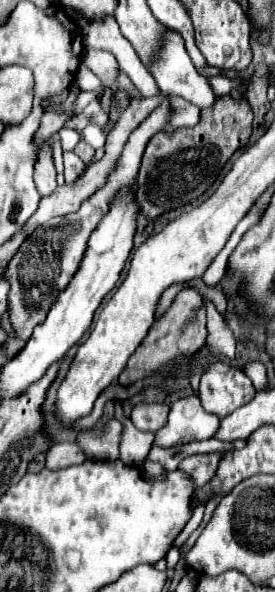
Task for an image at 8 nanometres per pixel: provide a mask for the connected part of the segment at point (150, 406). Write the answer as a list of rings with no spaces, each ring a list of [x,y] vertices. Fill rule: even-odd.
[[[139,403],[131,411],[131,419],[137,429],[155,433],[167,423],[167,413],[169,413],[169,405],[165,403]]]

